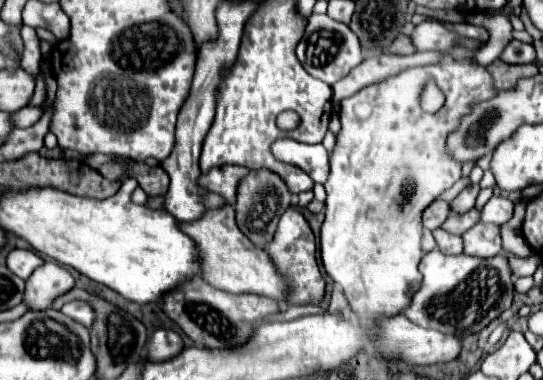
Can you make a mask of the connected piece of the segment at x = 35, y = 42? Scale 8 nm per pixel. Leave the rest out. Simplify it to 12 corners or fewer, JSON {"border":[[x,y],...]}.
{"border":[[23,25],[23,70],[37,76],[41,62],[36,30]]}

